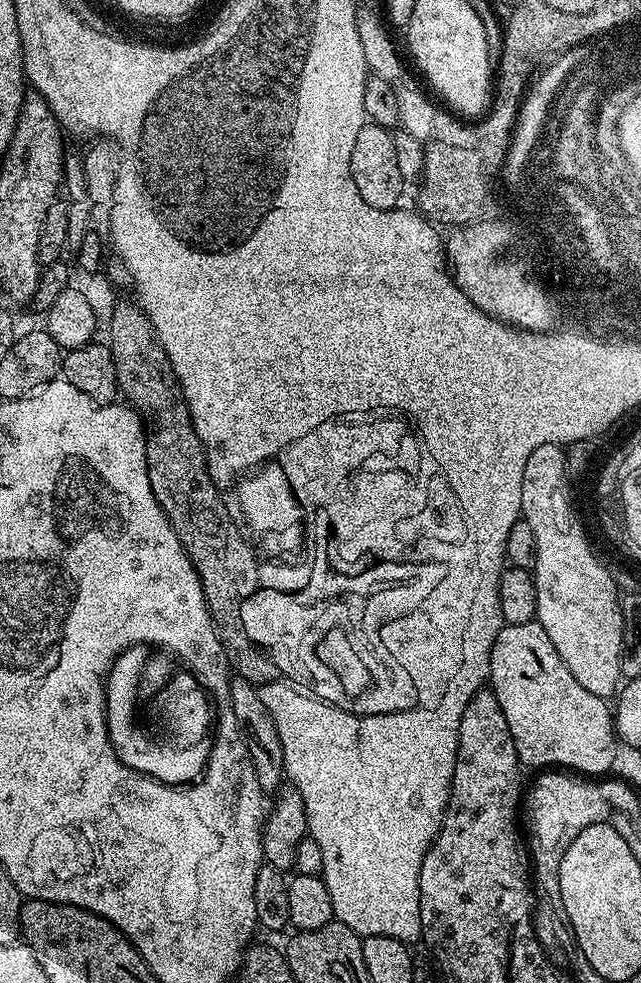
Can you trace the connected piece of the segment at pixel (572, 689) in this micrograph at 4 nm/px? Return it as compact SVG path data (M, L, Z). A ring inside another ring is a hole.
M540 624L504 625L492 647L488 680L502 714L506 714L506 726L510 726L521 765L533 764L536 770L559 766L580 774L604 774L615 762L618 741L609 701L590 694L566 670L566 662L558 658L554 642Z

